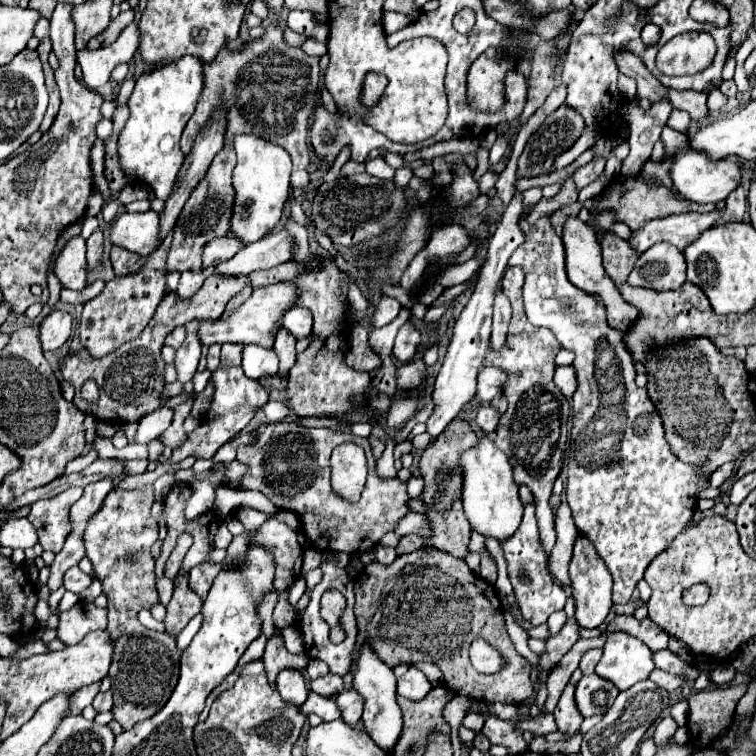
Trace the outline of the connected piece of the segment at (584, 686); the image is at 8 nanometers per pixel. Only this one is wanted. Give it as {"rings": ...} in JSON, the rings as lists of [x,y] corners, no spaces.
{"rings":[[[590,674],[590,676],[582,676],[580,682],[576,684],[574,700],[578,712],[584,718],[588,718],[594,714],[604,714],[610,708],[610,704],[616,700],[616,696],[618,696],[618,688],[612,682],[602,680],[598,674]]]}

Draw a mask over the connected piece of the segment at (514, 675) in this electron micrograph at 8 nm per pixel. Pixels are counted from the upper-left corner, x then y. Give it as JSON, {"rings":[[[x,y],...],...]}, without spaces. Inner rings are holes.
{"rings":[[[422,548],[406,556],[398,556],[390,566],[372,562],[356,578],[356,606],[360,632],[366,634],[376,654],[390,666],[418,662],[436,664],[442,670],[444,684],[454,694],[484,700],[488,704],[522,704],[534,696],[530,680],[532,666],[522,658],[506,632],[504,612],[496,588],[476,576],[464,560]],[[474,638],[484,638],[504,658],[504,668],[492,676],[476,672],[470,664],[468,648]]]}

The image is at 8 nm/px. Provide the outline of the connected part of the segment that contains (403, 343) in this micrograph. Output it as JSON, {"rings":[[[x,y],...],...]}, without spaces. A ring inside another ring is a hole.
{"rings":[[[406,322],[400,330],[398,330],[398,336],[396,336],[396,344],[394,344],[394,356],[400,360],[400,362],[406,362],[410,360],[418,346],[420,346],[420,332],[414,328],[412,322]]]}

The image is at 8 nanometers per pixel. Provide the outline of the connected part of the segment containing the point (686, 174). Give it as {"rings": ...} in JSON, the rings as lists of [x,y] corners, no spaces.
{"rings":[[[670,126],[662,130],[662,142],[664,142],[664,160],[670,160],[670,178],[676,188],[676,192],[692,202],[720,202],[726,200],[728,194],[738,186],[740,182],[740,168],[738,164],[730,160],[710,160],[710,156],[704,156],[704,152],[690,150],[688,136],[684,132],[676,132]]]}

